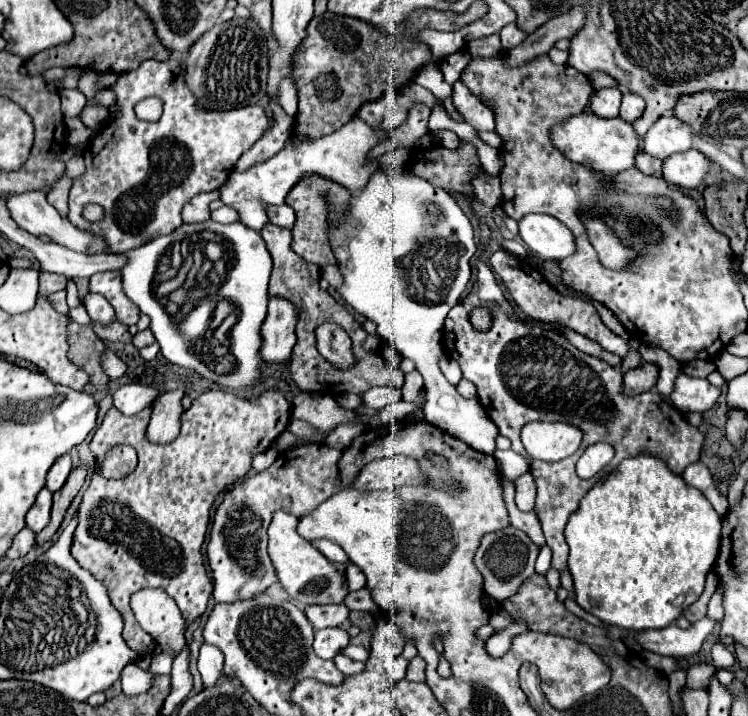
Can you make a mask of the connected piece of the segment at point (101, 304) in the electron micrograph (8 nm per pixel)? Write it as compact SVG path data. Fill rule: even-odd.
M89 292L83 298L83 304L87 308L87 314L93 318L93 322L101 322L101 324L111 324L115 320L115 312L111 308L111 304L107 304L107 300L99 294Z

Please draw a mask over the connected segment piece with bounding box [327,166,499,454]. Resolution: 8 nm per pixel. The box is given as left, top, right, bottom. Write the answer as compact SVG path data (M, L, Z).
M383 166L375 170L367 182L367 186L357 192L345 210L345 218L339 226L327 230L331 240L331 250L337 258L343 284L337 288L339 296L349 304L355 312L365 316L367 320L377 324L377 332L391 342L401 356L413 360L415 368L425 380L425 420L443 432L463 440L471 448L483 454L495 452L495 438L499 430L491 424L491 418L483 412L483 406L477 400L463 400L457 390L447 384L445 376L439 370L439 358L443 356L441 336L443 322L447 312L459 302L469 278L471 266L469 260L475 254L475 238L473 226L469 218L463 214L459 204L453 200L449 192L431 182L415 176L409 168L393 168Z

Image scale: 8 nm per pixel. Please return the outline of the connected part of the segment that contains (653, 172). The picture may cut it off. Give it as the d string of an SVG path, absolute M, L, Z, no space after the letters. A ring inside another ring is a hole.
M641 148L635 154L635 168L641 170L645 176L657 176L659 168L661 168L661 160L649 156L647 152L643 152Z

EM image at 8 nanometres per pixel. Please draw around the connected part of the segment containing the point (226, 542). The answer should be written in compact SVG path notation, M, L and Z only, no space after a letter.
M307 444L303 448L291 448L275 460L269 470L249 474L237 488L225 494L223 504L217 508L211 526L211 540L207 546L209 566L213 570L213 598L217 604L233 604L251 600L277 582L275 568L267 554L267 528L275 510L287 510L297 518L303 518L315 510L323 500L339 490L337 462L339 450L331 450L325 444Z

